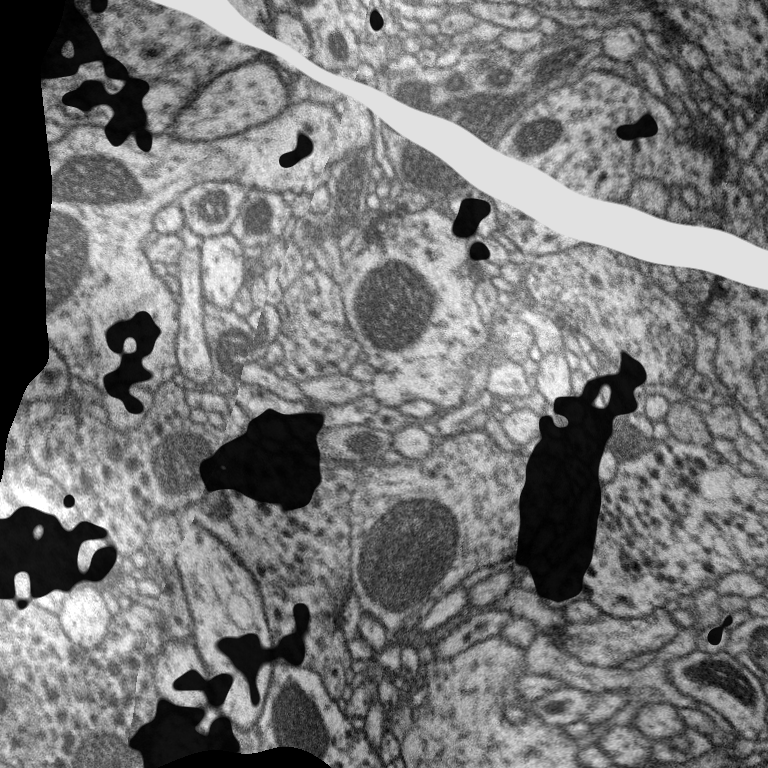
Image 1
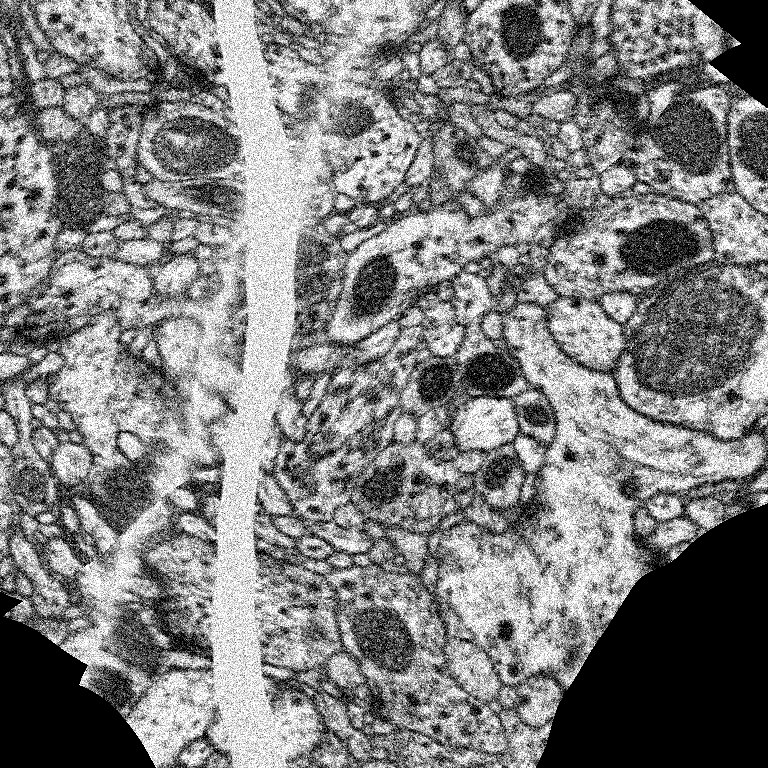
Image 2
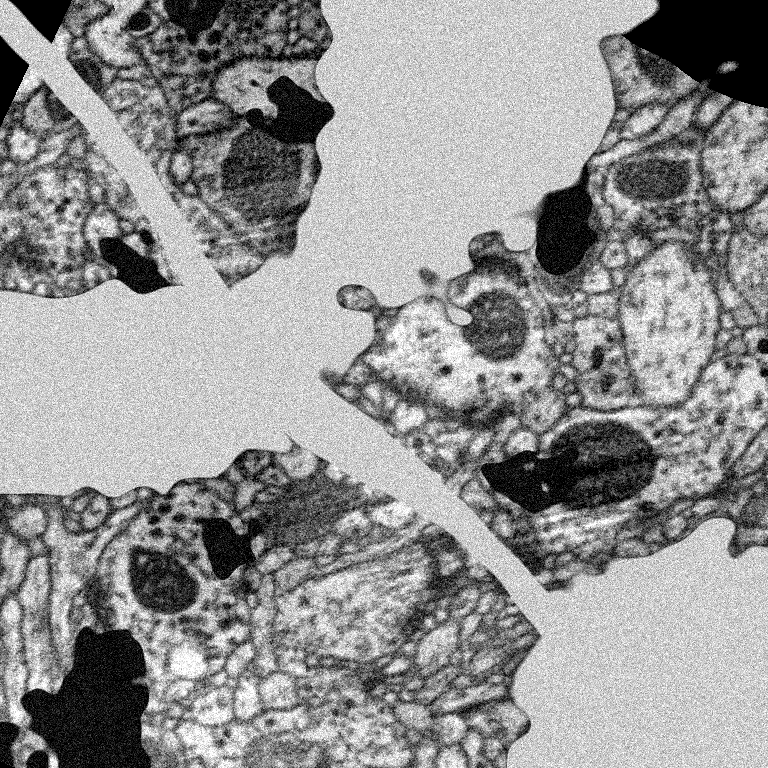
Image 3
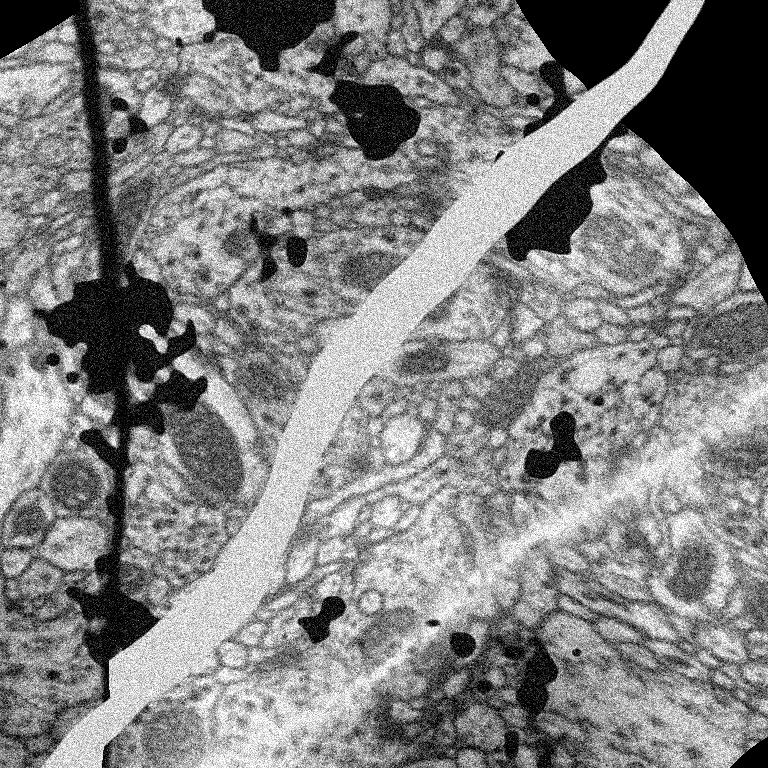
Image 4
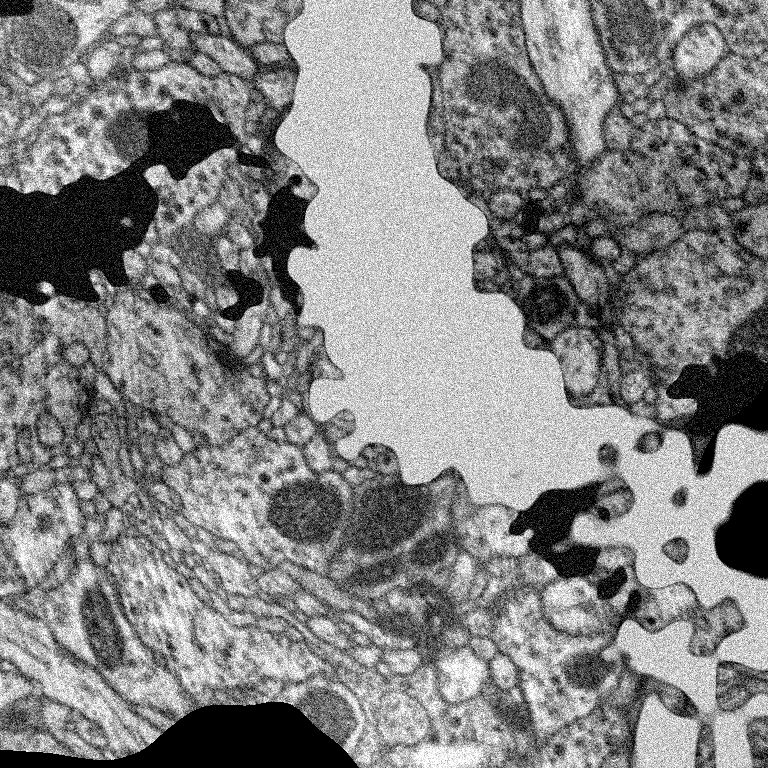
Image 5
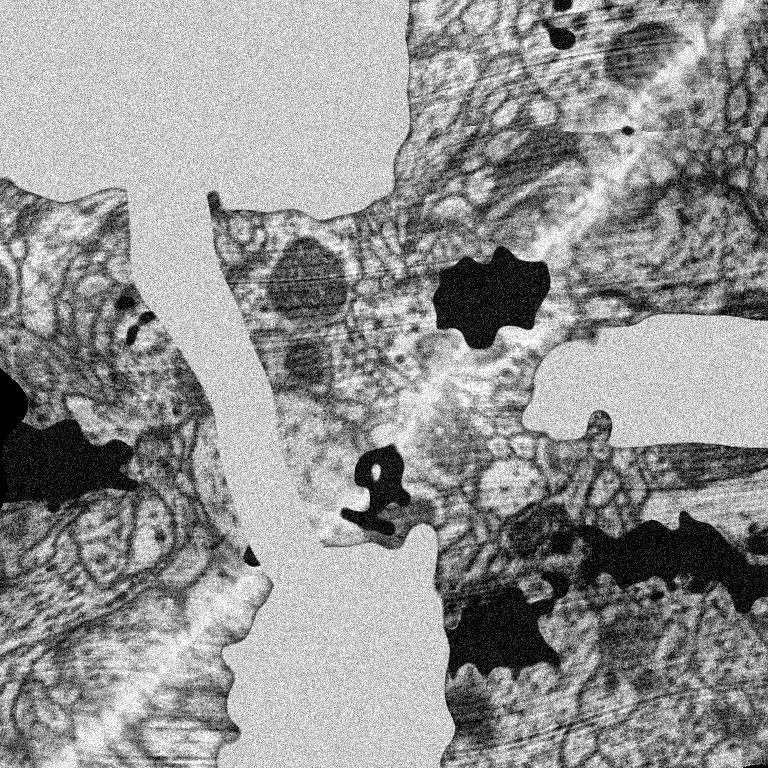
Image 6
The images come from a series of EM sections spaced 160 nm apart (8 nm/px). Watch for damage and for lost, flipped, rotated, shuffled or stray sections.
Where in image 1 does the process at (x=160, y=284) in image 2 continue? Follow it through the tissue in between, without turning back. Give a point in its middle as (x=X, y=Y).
(x=554, y=383)

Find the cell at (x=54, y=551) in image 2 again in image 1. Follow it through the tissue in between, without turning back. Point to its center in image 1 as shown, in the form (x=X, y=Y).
(x=359, y=703)

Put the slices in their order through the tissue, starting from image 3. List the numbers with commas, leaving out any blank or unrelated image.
3, 6, 5, 1, 4, 2

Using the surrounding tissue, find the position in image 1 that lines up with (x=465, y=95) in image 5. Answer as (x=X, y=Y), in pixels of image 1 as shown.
(x=328, y=545)

